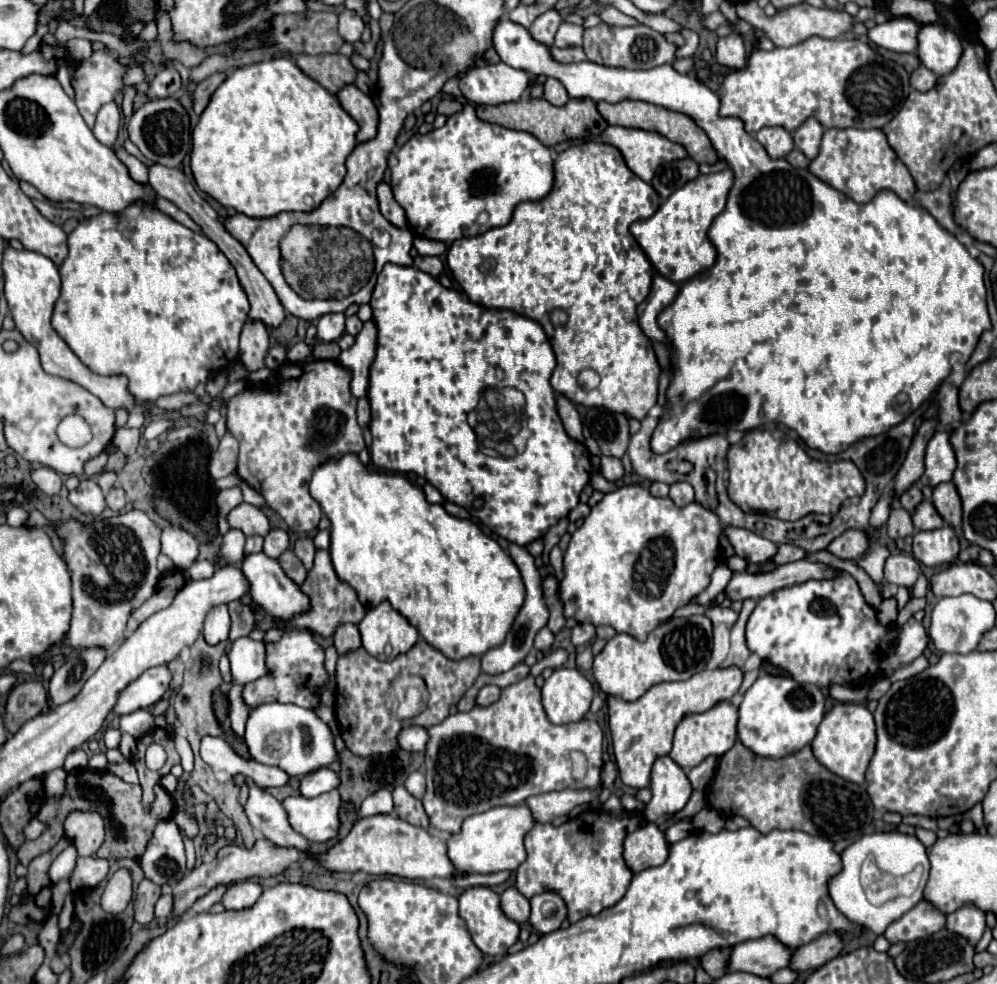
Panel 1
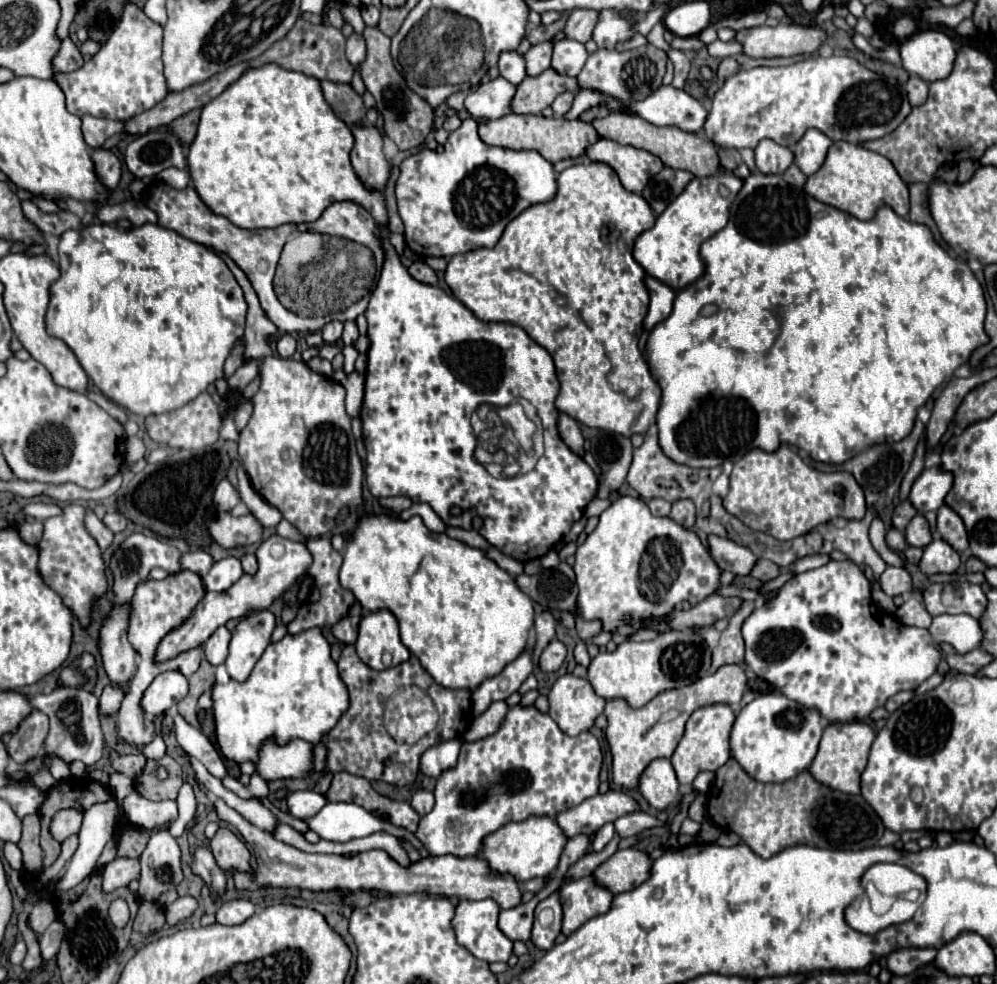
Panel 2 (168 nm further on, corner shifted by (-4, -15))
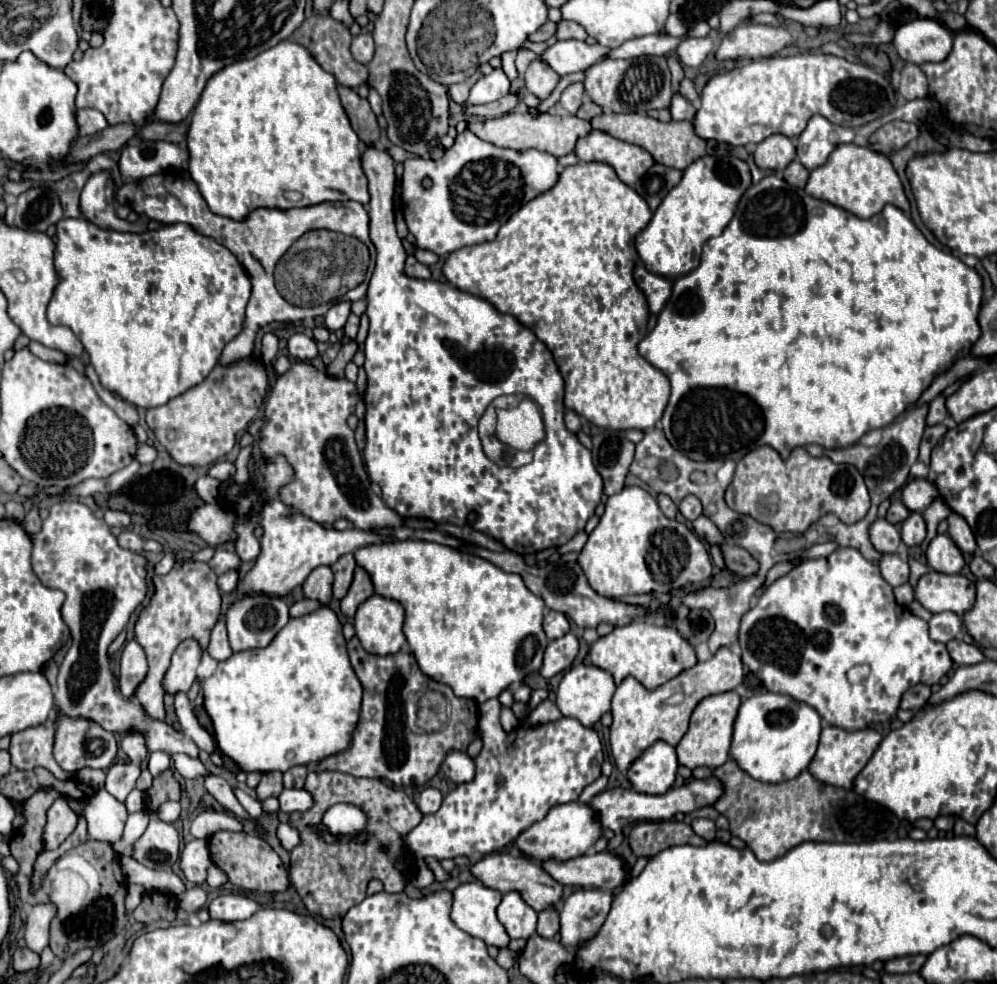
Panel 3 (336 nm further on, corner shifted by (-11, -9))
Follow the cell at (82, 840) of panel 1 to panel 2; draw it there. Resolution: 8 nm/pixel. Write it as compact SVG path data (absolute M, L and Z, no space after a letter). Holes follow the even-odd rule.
M64 809L64 811L58 811L56 817L52 819L52 825L50 825L50 833L56 841L64 841L66 837L70 835L78 835L82 827L82 811L76 811L76 809Z

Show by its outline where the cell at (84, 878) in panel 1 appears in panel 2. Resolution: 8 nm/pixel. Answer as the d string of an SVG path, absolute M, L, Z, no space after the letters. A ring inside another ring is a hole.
M114 859L106 865L102 875L102 891L110 893L118 887L128 885L132 879L140 875L140 863L138 859Z

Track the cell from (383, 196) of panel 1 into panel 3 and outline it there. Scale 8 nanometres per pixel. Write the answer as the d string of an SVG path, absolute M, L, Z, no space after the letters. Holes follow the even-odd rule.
M281 41L275 47L255 55L253 59L243 59L235 61L233 65L227 65L219 69L205 85L201 99L195 105L195 113L191 115L189 121L189 131L187 131L187 149L189 149L189 175L197 183L201 195L205 197L209 209L217 215L237 219L241 221L249 211L257 207L269 207L269 209L289 209L289 207L307 207L307 205L317 205L323 201L357 201L367 205L369 203L369 193L367 193L367 177L361 171L361 151L359 151L359 137L351 129L351 123L347 119L347 113L339 101L337 95L337 81L331 73L321 69L321 65L313 59L313 55L299 43L293 41ZM283 191L299 191L303 197L297 203L291 203L283 197Z

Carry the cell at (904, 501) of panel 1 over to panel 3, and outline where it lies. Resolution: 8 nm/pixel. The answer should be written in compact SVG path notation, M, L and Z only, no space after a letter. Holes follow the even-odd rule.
M895 499L893 505L889 507L885 519L887 519L891 525L901 525L901 523L907 519L907 515L909 515L909 511L905 509L905 505L903 505L899 499Z

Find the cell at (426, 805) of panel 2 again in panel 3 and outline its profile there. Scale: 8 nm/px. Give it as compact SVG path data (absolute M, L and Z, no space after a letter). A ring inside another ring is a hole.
M425 787L419 795L419 803L417 807L421 809L423 815L429 815L429 813L435 813L439 807L441 807L441 801L443 801L443 795L439 789L433 789L433 787Z

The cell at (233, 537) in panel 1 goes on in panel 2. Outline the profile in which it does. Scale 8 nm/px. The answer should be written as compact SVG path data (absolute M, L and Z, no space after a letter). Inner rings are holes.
M226 557L212 565L212 569L202 577L206 591L226 591L244 575L238 557Z

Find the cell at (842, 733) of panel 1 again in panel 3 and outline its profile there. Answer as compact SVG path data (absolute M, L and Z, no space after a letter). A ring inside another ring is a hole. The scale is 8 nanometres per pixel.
M827 725L827 727L821 731L819 749L817 749L813 761L809 763L809 773L811 773L813 777L817 777L817 781L821 781L821 783L849 789L849 787L853 785L853 779L857 777L857 773L867 765L867 761L869 761L871 755L875 753L875 749L877 749L879 743L881 743L881 735L879 735L875 729L845 731L845 729L841 729L841 727L831 727L831 725Z

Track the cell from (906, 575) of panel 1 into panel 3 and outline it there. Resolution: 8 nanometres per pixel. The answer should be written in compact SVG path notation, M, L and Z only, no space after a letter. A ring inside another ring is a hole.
M883 555L881 561L879 561L879 569L881 569L881 575L885 577L885 581L893 587L899 587L903 583L907 583L909 579L909 565L907 561L899 559L899 555Z

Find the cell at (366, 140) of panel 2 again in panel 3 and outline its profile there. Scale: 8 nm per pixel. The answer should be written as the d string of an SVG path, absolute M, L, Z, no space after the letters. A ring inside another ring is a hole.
M367 147L361 161L369 179L369 235L377 253L373 277L367 289L369 335L363 343L367 373L367 443L363 449L363 461L369 479L381 487L383 503L401 517L453 523L459 527L469 525L475 531L501 541L509 551L519 555L567 543L573 535L583 531L587 519L595 513L603 495L603 479L591 461L591 451L585 449L575 433L571 433L563 423L565 385L549 349L531 329L523 327L511 315L497 313L489 301L465 293L449 283L407 277L403 273L407 255L393 221L395 163L385 151L375 147ZM501 395L525 395L541 409L545 439L535 445L533 461L529 465L497 465L483 451L477 423L491 401Z

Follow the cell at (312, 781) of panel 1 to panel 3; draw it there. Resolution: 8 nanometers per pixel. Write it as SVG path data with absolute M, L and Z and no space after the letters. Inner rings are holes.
M285 789L277 799L279 799L279 809L285 813L307 811L313 805L313 795L307 793L305 789Z

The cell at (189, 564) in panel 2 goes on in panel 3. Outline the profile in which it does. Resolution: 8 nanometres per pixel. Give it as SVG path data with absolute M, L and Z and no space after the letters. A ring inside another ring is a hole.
M215 549L215 555L213 559L209 561L209 567L221 575L221 573L227 573L227 571L239 571L241 567L241 559L237 557L237 553L231 553L231 551L225 551L225 549Z

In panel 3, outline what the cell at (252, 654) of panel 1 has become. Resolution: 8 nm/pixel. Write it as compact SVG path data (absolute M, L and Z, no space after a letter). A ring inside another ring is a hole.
M247 595L247 597L235 599L225 613L225 623L227 623L231 649L237 653L237 651L251 649L251 647L267 647L271 643L271 639L277 635L277 631L287 621L289 621L289 607L283 603L281 597Z

